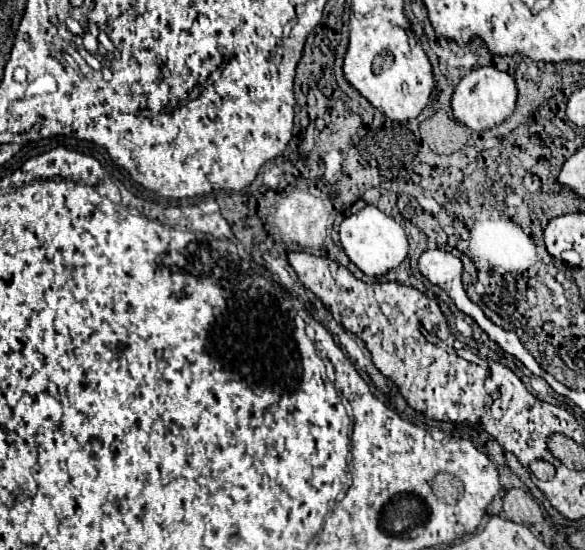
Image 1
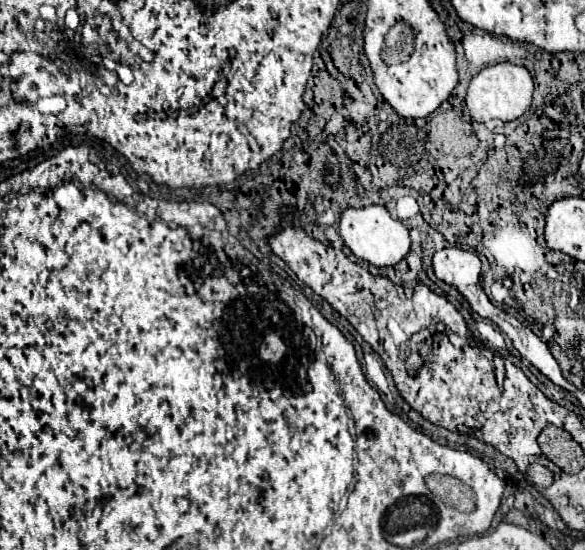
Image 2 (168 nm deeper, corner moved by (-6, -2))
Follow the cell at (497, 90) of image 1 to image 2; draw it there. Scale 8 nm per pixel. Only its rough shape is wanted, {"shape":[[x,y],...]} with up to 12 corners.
{"shape":[[511,62],[483,68],[467,88],[473,120],[515,120],[533,80]]}

